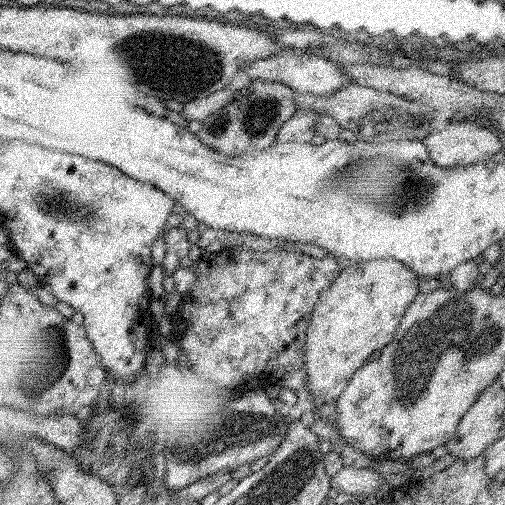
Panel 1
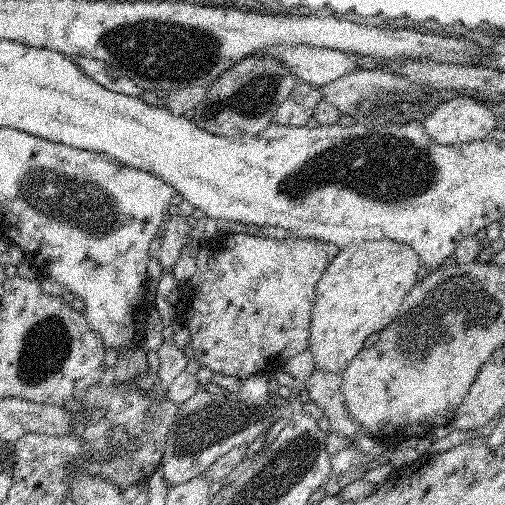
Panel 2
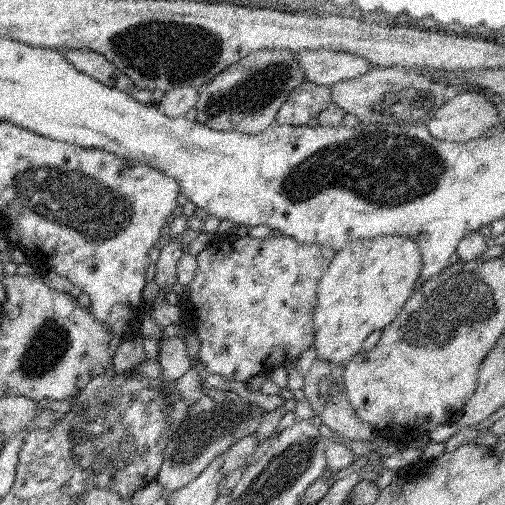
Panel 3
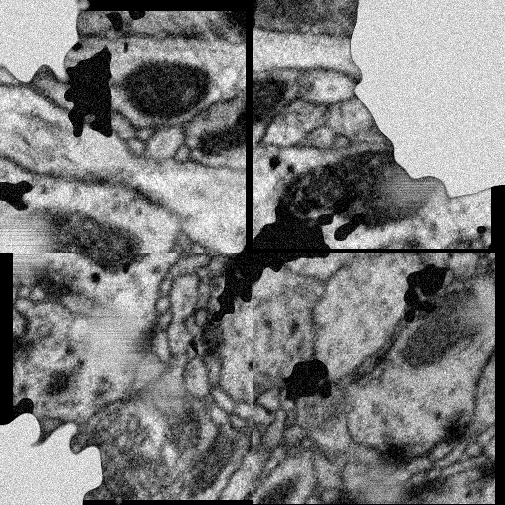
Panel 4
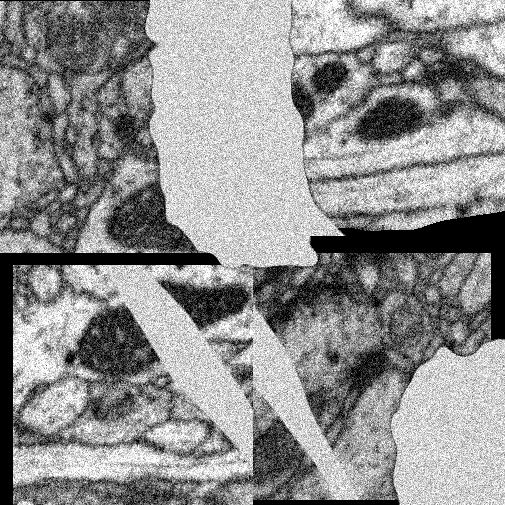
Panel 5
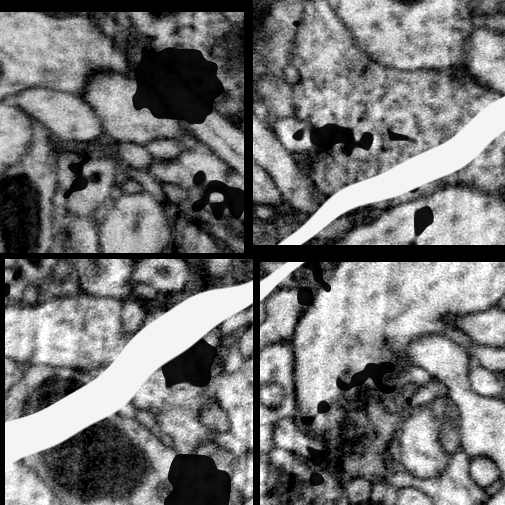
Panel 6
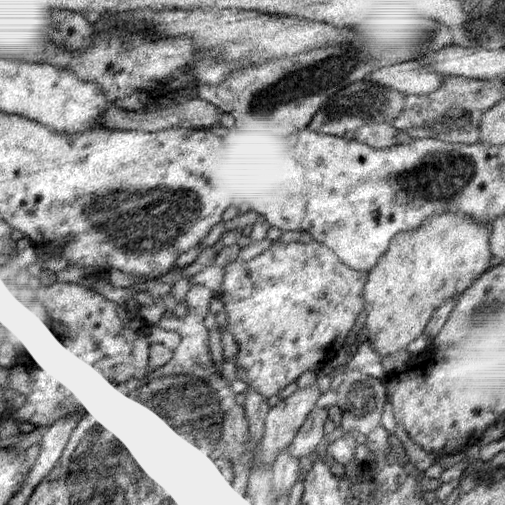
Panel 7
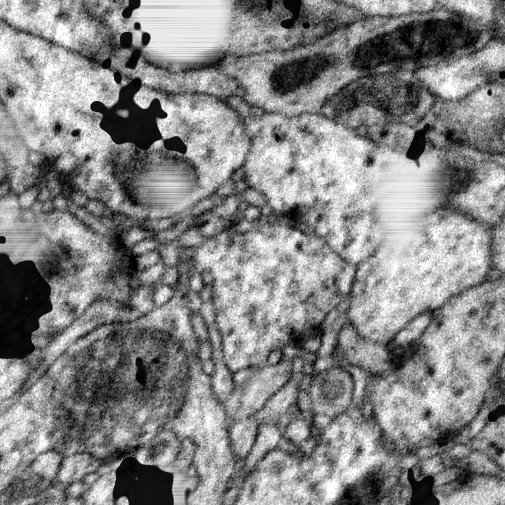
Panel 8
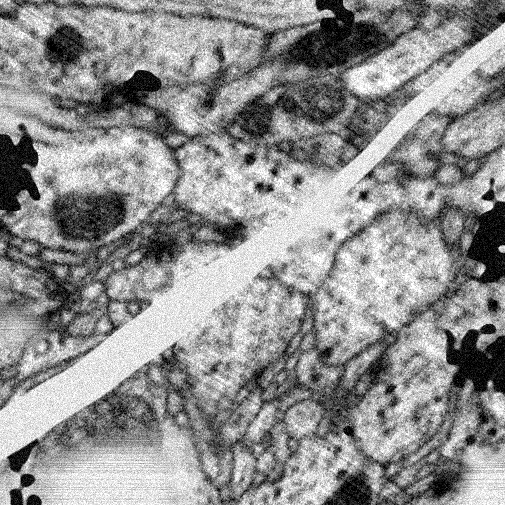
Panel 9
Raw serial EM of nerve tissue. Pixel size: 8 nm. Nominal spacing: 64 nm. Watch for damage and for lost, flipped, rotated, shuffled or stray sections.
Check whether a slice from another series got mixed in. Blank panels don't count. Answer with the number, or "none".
6

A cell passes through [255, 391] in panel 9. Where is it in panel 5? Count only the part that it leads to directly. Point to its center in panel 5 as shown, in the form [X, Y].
[478, 289]

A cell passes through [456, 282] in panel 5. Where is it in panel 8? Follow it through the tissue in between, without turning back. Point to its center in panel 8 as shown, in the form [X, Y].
[277, 407]

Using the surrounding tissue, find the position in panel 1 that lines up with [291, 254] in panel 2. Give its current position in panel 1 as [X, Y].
[294, 269]

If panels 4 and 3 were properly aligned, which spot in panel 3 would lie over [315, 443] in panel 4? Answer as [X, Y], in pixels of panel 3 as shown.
[318, 419]

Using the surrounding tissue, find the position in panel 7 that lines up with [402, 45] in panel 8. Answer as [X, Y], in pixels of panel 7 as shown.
[369, 52]

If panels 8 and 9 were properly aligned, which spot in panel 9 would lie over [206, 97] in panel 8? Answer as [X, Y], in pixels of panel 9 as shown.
[126, 131]

